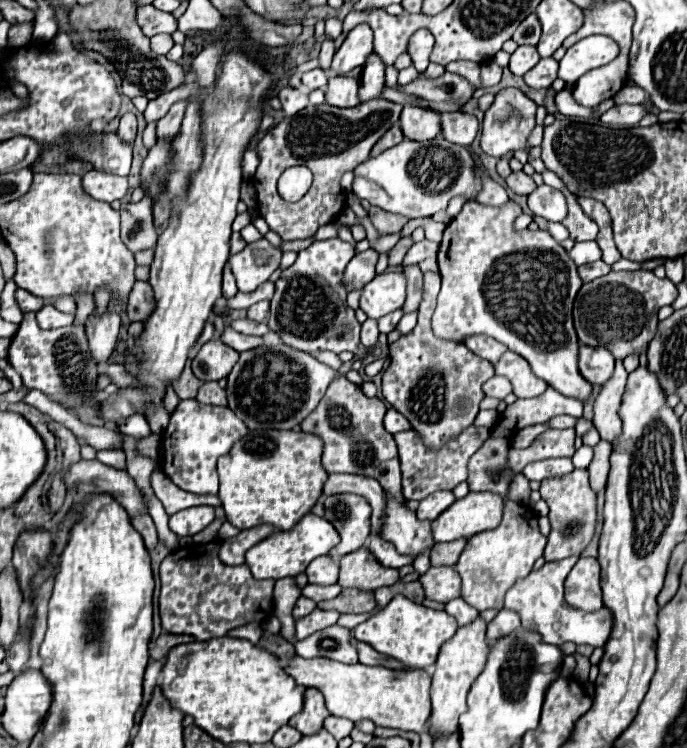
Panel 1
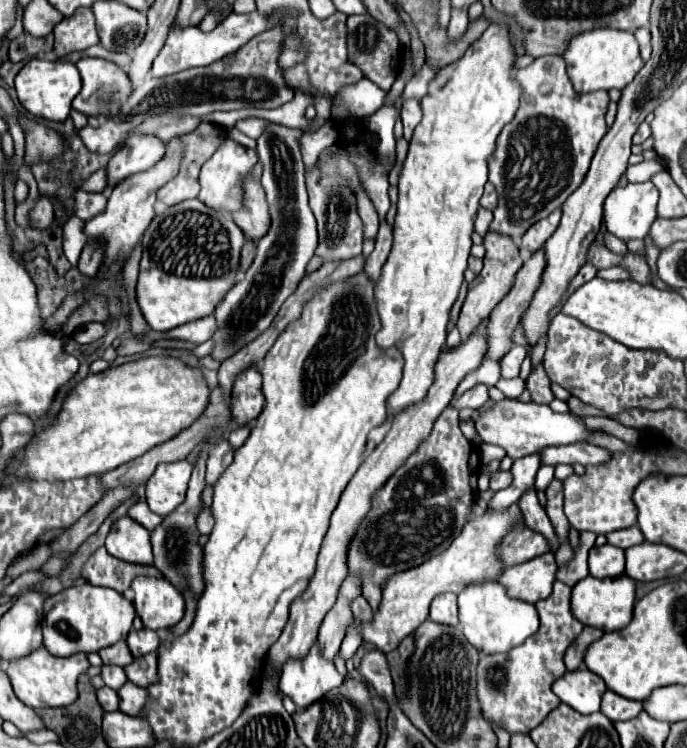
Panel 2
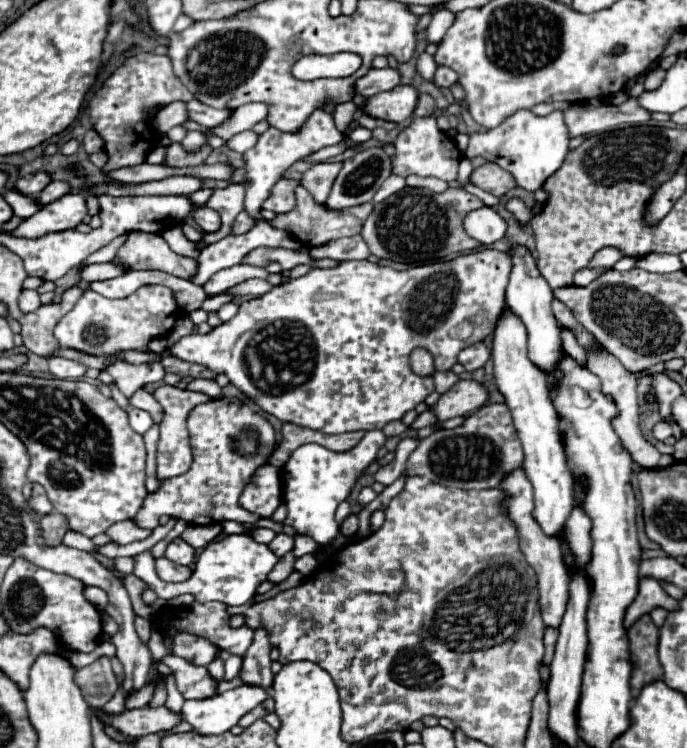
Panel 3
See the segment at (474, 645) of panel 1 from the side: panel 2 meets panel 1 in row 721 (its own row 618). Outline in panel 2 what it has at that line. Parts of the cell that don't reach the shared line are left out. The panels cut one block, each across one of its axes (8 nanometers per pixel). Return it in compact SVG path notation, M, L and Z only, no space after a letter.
M440 594L432 600L430 620L446 626L458 626L458 604L456 594Z

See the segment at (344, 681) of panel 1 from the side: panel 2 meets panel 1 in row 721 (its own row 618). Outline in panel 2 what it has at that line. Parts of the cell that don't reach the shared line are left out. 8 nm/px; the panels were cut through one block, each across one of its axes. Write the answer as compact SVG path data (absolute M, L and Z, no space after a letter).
M518 504L506 508L504 512L486 512L482 518L470 520L464 530L460 532L460 536L450 544L448 550L444 550L442 554L432 556L430 560L426 560L424 564L404 570L404 572L396 572L394 576L390 576L384 586L382 586L382 602L378 606L378 610L374 612L372 620L360 620L360 618L352 618L352 622L346 626L346 632L350 630L358 630L362 636L362 642L374 644L376 648L380 648L382 652L392 652L398 648L398 644L410 636L426 618L428 618L428 608L430 602L434 600L434 596L444 594L444 592L454 592L458 594L464 586L472 584L472 582L482 582L482 580L494 580L500 574L500 562L496 556L496 546L498 542L504 538L504 534L516 524L522 522L522 512L518 508Z

